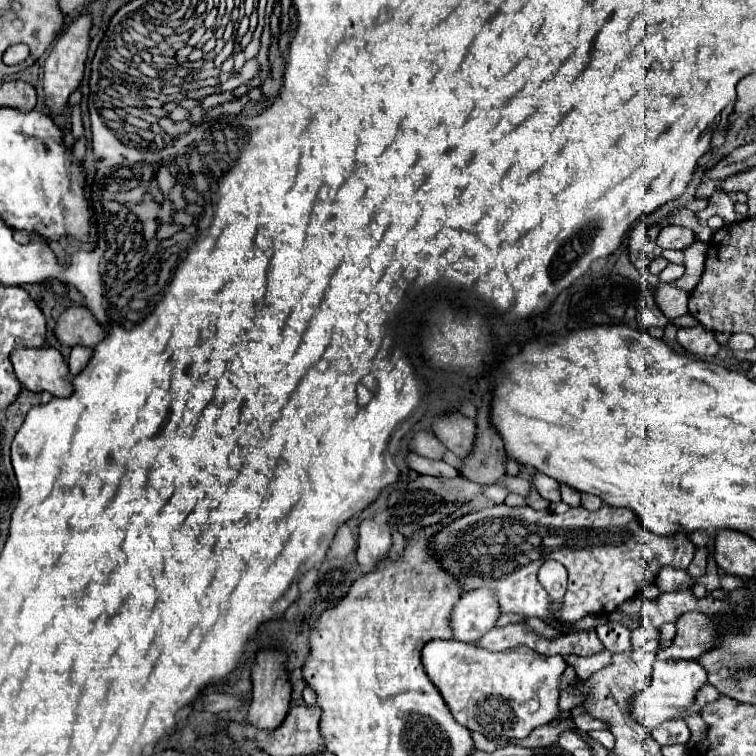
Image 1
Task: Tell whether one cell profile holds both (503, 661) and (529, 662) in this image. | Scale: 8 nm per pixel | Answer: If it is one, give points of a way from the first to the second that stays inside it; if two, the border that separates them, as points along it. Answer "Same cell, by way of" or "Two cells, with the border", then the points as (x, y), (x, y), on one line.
Same cell, by way of (517, 657)

